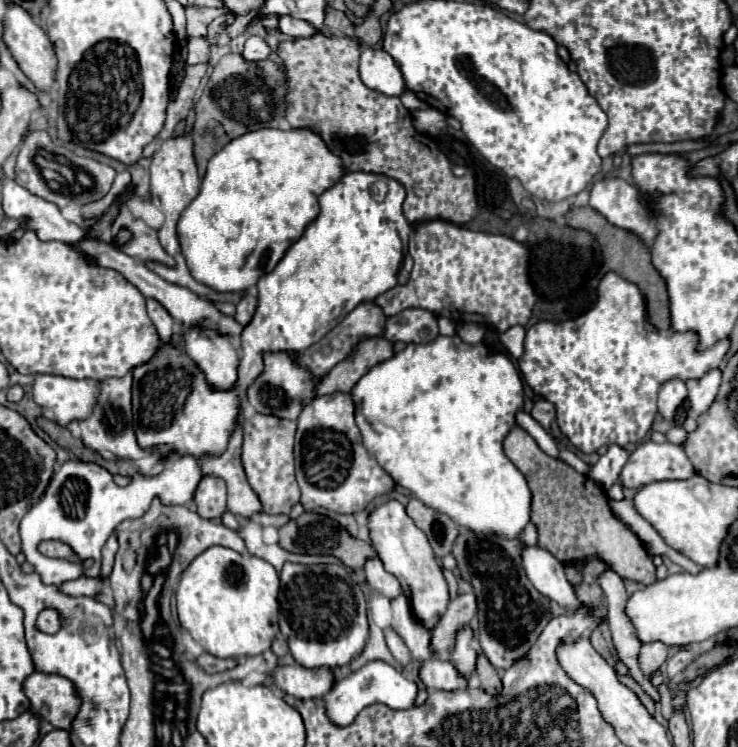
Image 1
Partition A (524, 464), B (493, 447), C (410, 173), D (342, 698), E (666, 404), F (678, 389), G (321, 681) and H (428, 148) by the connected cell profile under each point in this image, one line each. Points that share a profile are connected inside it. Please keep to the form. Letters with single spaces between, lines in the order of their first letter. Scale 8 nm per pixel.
A
B
C H
D
E F
G

